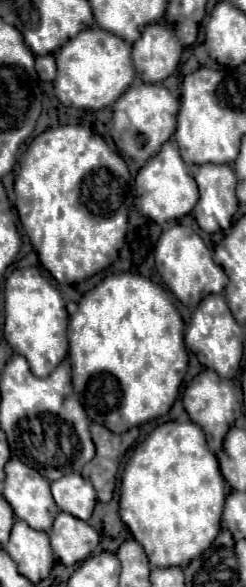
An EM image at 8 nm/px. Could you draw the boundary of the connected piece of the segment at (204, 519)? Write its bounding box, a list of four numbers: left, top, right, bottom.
[119,422,225,568]

